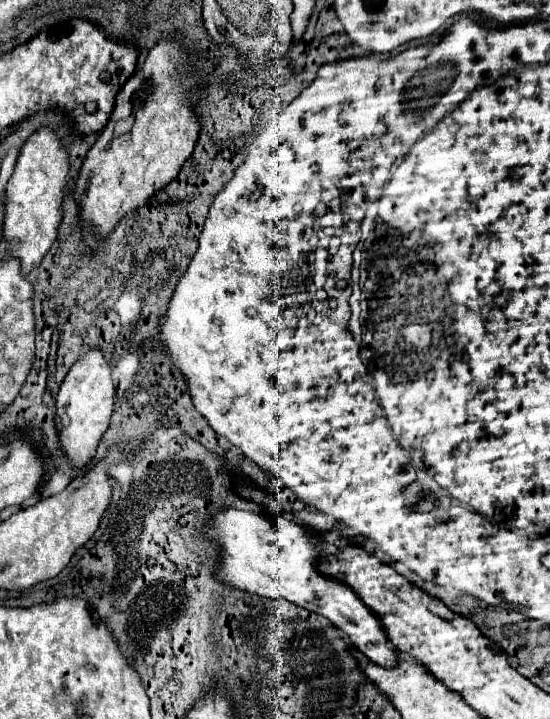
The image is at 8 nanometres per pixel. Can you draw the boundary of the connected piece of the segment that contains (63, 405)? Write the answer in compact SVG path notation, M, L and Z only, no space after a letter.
M87 351L67 373L57 399L55 399L55 425L59 431L59 445L67 461L81 469L95 457L97 445L109 427L109 419L115 407L115 387L111 381L111 365L101 351Z

